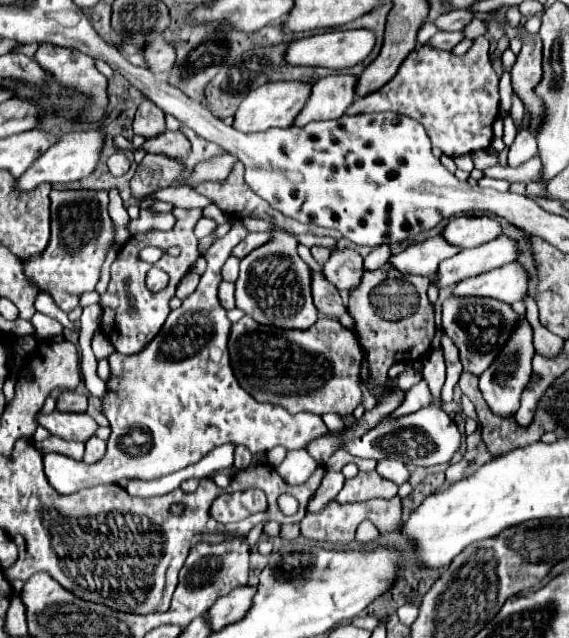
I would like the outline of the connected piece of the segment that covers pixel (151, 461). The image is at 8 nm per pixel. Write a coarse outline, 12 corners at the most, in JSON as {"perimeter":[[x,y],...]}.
{"perimeter":[[221,267],[135,355],[113,351],[95,465],[43,457],[59,493],[159,479],[225,443],[331,433],[237,383]]}

